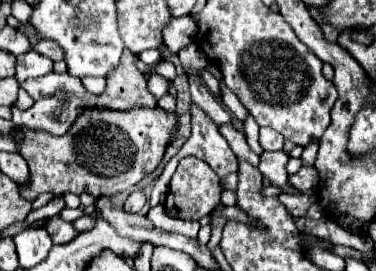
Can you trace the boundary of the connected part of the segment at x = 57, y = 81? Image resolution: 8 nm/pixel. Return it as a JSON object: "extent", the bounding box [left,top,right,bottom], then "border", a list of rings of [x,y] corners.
{"extent":[20,74,98,106],"border":[[[46,74],[40,78],[30,78],[26,82],[20,82],[20,88],[24,88],[34,100],[46,96],[46,94],[54,94],[54,90],[66,90],[70,94],[82,94],[82,98],[86,98],[90,102],[90,106],[94,106],[94,102],[98,100],[96,94],[90,94],[84,90],[82,82],[70,74]]]}

